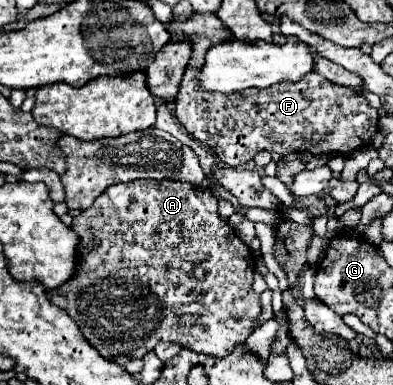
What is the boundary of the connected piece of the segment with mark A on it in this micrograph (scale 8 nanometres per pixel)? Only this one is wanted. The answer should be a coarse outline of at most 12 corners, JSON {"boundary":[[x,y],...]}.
{"boundary":[[137,179],[74,216],[48,292],[102,358],[224,358],[262,310],[212,192]]}

